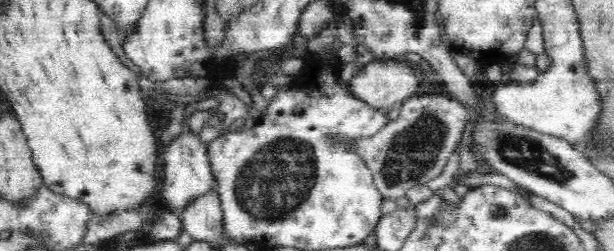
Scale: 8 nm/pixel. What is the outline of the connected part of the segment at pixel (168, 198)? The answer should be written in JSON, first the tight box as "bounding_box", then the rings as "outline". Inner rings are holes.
{"bounding_box":[161,133,217,213],"outline":[[[182,133],[169,147],[165,149],[165,165],[163,172],[165,178],[161,185],[161,204],[164,208],[182,213],[199,199],[217,192],[217,184],[214,182],[210,172],[209,158],[207,158],[207,147],[199,141],[199,138],[190,133]]]}

